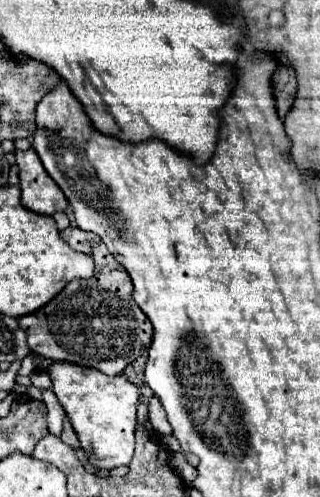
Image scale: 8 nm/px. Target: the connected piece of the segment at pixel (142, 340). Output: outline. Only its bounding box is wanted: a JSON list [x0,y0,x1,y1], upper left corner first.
[18,228,152,376]

